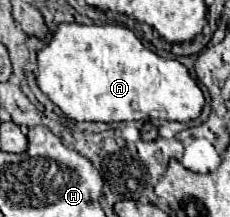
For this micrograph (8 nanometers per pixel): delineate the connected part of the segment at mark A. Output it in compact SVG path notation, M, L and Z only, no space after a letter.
M62 23L50 43L38 53L38 87L74 121L136 121L166 119L178 123L194 121L206 103L204 93L190 71L176 59L162 59L146 49L140 39L122 25L80 25Z

